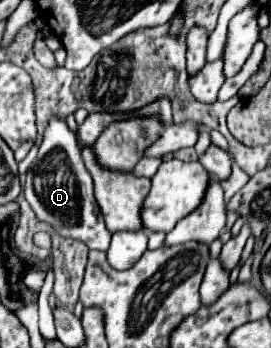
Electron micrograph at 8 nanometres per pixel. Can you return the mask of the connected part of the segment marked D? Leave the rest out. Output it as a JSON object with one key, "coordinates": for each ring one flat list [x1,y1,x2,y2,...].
{"coordinates":[[58,115,48,119,48,127,38,149,38,157,26,173,24,197,30,203,36,217,48,223,60,237,82,241,88,245,88,249,108,249,112,233,106,229,100,207,94,199,92,175,88,175,74,133]]}

